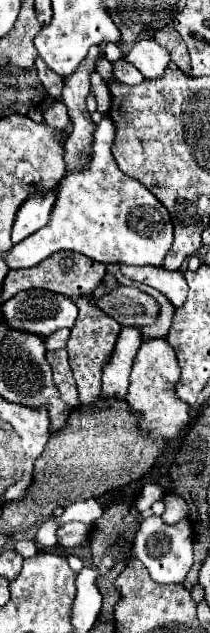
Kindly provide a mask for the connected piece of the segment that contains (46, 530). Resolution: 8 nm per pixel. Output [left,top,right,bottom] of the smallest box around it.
[34,517,62,549]

